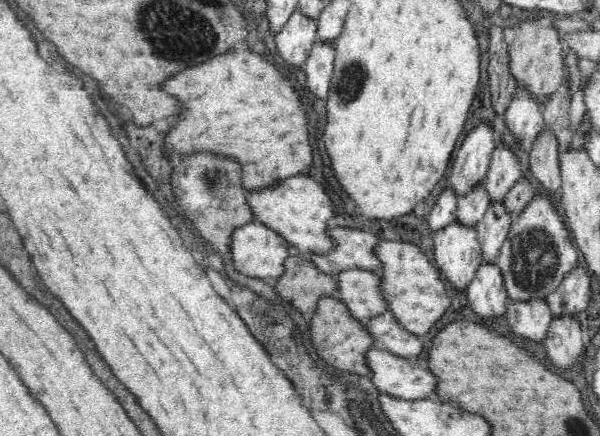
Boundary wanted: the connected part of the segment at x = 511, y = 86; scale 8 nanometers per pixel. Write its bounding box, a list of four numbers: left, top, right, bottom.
[488,26,517,114]

